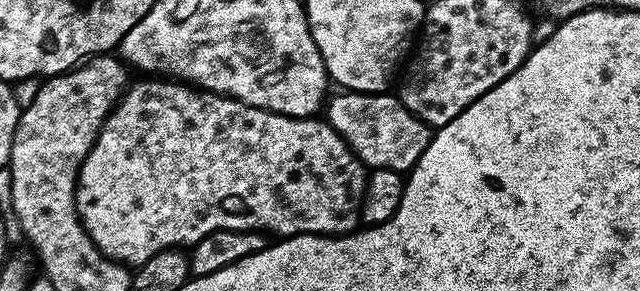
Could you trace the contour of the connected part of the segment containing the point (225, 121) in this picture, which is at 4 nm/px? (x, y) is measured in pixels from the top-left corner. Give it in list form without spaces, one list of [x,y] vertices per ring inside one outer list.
[[[147,76],[144,79],[144,82],[132,81],[128,85],[123,97],[111,109],[111,115],[103,121],[93,148],[89,148],[89,156],[85,156],[81,164],[79,179],[75,185],[75,207],[79,219],[83,221],[83,226],[95,247],[105,257],[128,268],[138,268],[144,266],[153,256],[157,256],[157,252],[190,248],[218,230],[253,230],[266,232],[268,235],[275,234],[271,236],[285,239],[292,238],[294,234],[350,234],[360,225],[359,213],[369,170],[326,120],[315,116],[290,118],[284,114],[274,114],[271,110],[262,110],[238,102],[236,98],[228,98],[226,94],[212,94],[178,80],[160,80],[155,76]]]

